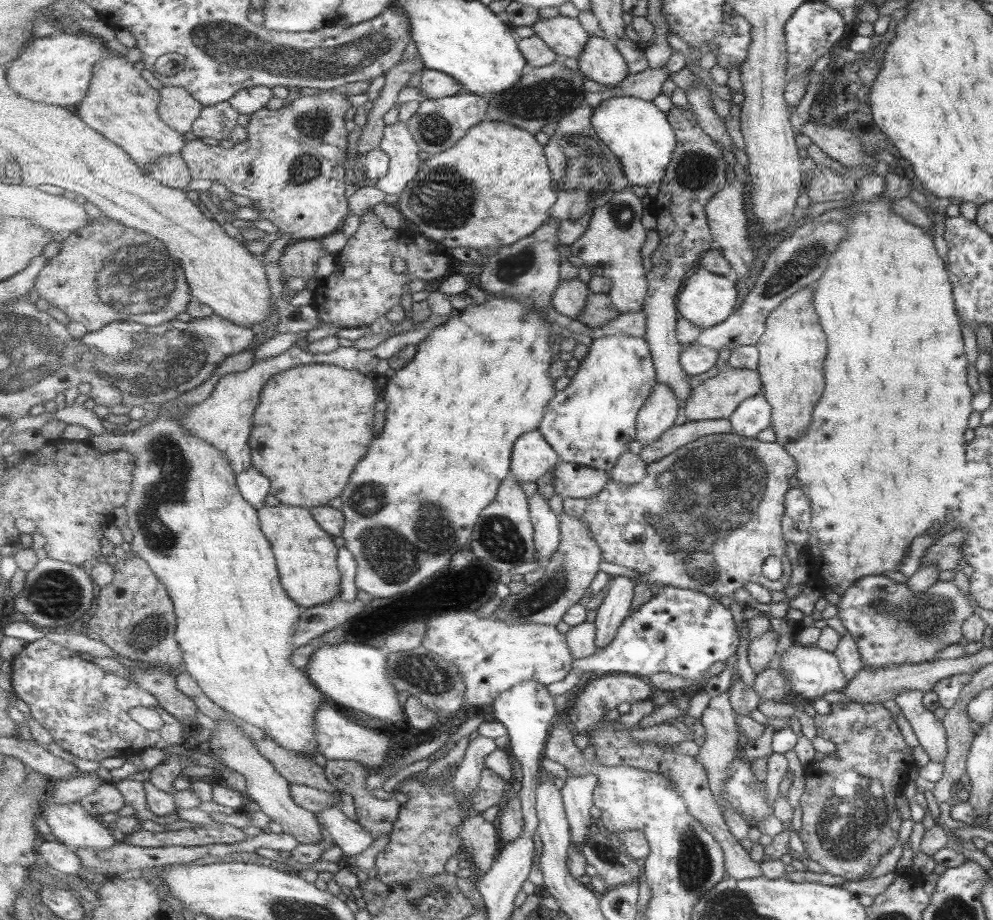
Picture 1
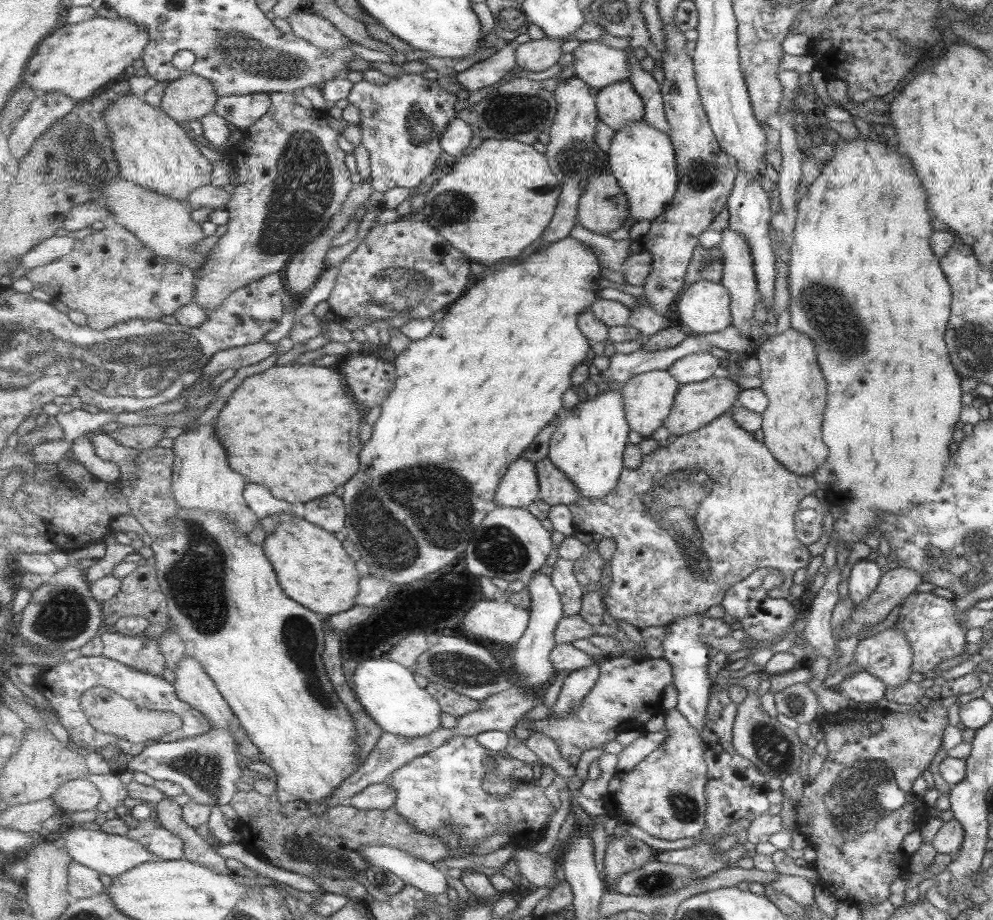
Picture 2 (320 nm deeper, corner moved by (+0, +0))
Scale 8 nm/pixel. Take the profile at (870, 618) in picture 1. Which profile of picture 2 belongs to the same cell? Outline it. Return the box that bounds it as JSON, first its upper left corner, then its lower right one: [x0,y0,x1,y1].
[847,560,882,606]

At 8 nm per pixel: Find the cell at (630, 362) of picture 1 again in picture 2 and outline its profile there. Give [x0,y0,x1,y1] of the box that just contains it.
[549,385,632,500]

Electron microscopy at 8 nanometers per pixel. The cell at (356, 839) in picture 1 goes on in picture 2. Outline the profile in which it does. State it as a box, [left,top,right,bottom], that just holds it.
[361,844,448,895]

